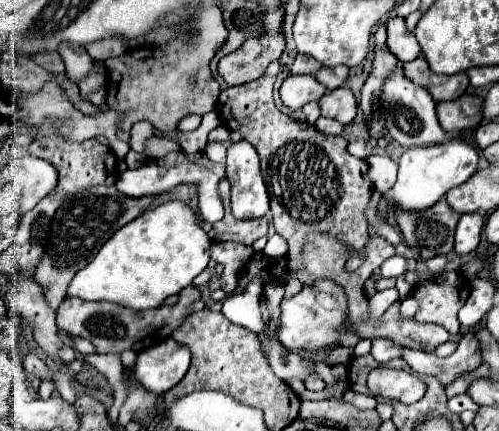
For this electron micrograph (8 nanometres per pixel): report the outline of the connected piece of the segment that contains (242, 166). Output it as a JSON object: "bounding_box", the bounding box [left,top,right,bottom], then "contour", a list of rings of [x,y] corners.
{"bounding_box":[228,141,270,219],"contour":[[[248,141],[228,145],[228,181],[232,185],[232,213],[236,219],[256,219],[270,211],[270,197],[260,175],[258,153]]]}

